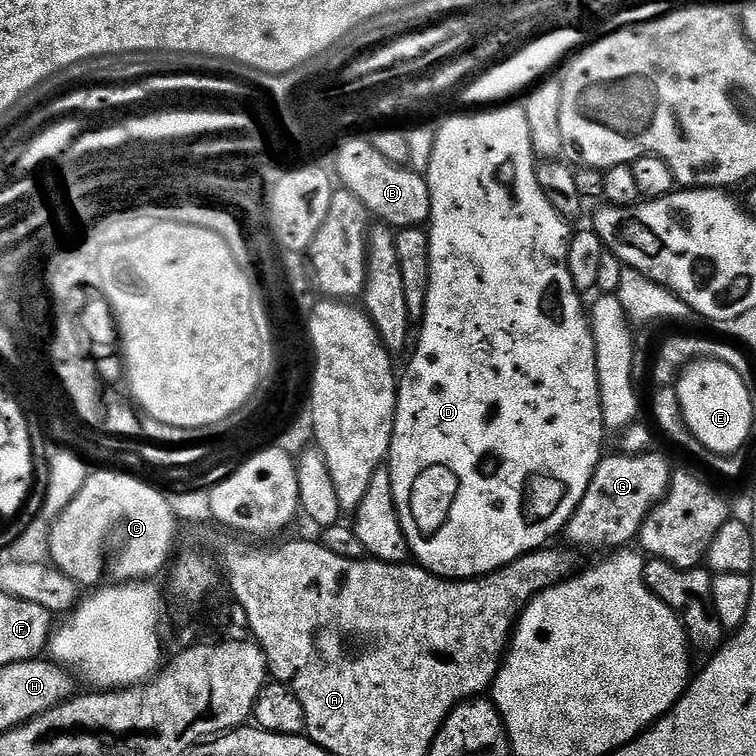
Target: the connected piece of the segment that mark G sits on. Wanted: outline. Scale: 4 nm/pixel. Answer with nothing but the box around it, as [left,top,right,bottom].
[566,451,674,550]

